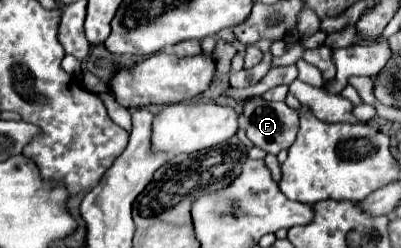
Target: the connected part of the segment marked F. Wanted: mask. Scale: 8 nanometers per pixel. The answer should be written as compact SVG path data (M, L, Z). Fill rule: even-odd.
M252 97L242 103L240 125L256 147L274 155L292 145L300 127L296 109L288 107L284 101L264 103L260 97Z

